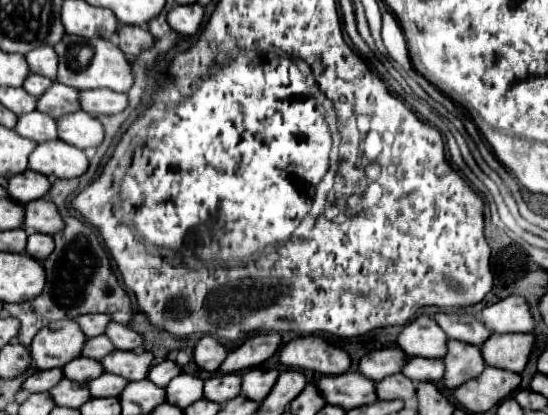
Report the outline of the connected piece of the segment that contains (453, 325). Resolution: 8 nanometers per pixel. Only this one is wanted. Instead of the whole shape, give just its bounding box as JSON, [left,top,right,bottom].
[434,312,490,346]

